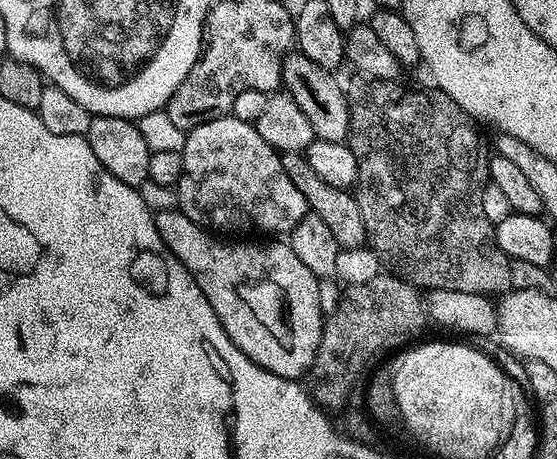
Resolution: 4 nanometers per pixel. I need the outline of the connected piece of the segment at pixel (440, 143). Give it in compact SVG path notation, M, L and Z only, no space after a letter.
M364 76L347 86L349 136L347 145L355 156L355 197L363 216L368 249L377 254L388 273L422 291L450 290L486 296L508 294L511 284L510 258L497 243L495 223L483 212L483 192L489 182L489 164L481 155L478 127L447 92L404 90L400 81L379 82Z

